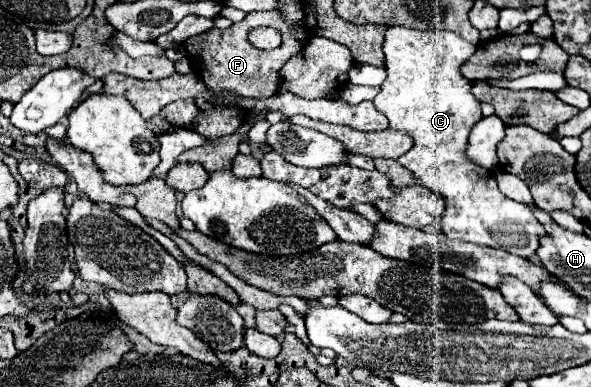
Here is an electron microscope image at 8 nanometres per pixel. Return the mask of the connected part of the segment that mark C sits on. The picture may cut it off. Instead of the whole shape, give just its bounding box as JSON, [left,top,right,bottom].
[374,27,544,257]

